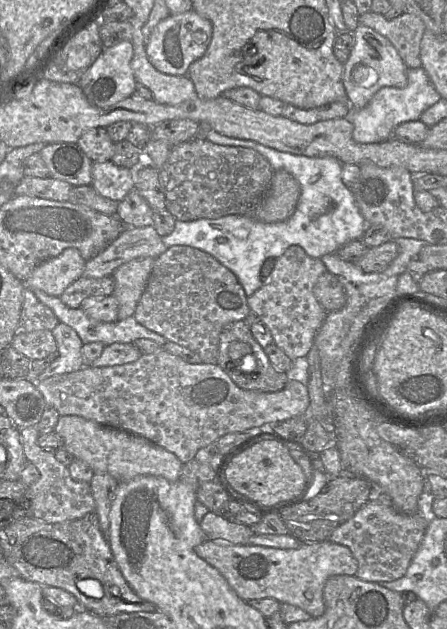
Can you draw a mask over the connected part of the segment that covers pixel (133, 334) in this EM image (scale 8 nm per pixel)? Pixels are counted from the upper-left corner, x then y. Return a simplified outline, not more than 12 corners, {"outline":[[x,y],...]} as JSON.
{"outline":[[31,290],[60,323],[77,332],[83,345],[132,343],[140,338],[161,347],[162,335],[133,315],[99,322],[57,296]]}

